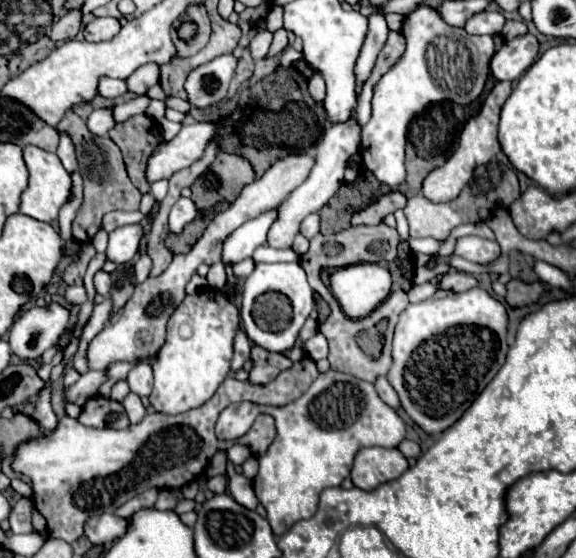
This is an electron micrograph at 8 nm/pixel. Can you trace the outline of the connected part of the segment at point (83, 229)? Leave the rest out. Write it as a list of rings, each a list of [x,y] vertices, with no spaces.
[[[73,111],[65,113],[57,129],[67,131],[73,137],[73,143],[77,149],[77,163],[85,181],[85,201],[73,221],[73,237],[79,243],[87,243],[91,237],[99,233],[105,213],[137,211],[141,203],[141,193],[137,191],[137,187],[133,187],[129,175],[125,175],[125,163],[121,163],[121,149],[109,137],[97,137],[89,133],[83,119],[79,119]]]

